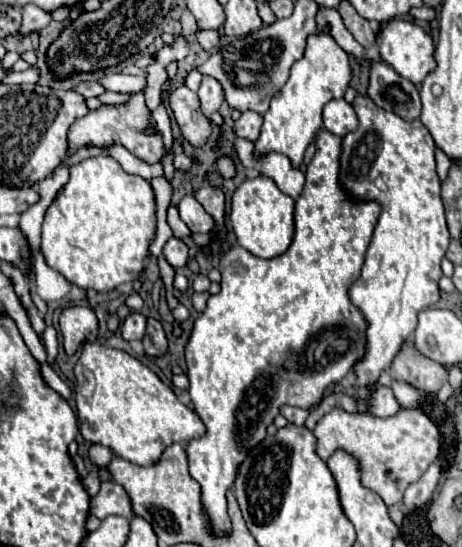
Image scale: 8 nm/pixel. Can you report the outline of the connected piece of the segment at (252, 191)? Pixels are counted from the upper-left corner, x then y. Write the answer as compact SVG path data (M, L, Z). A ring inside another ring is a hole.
M258 175L252 179L246 179L232 195L232 211L230 211L230 223L236 233L238 245L248 249L250 253L272 259L276 255L282 255L294 237L294 199L278 189L278 185L266 177Z

